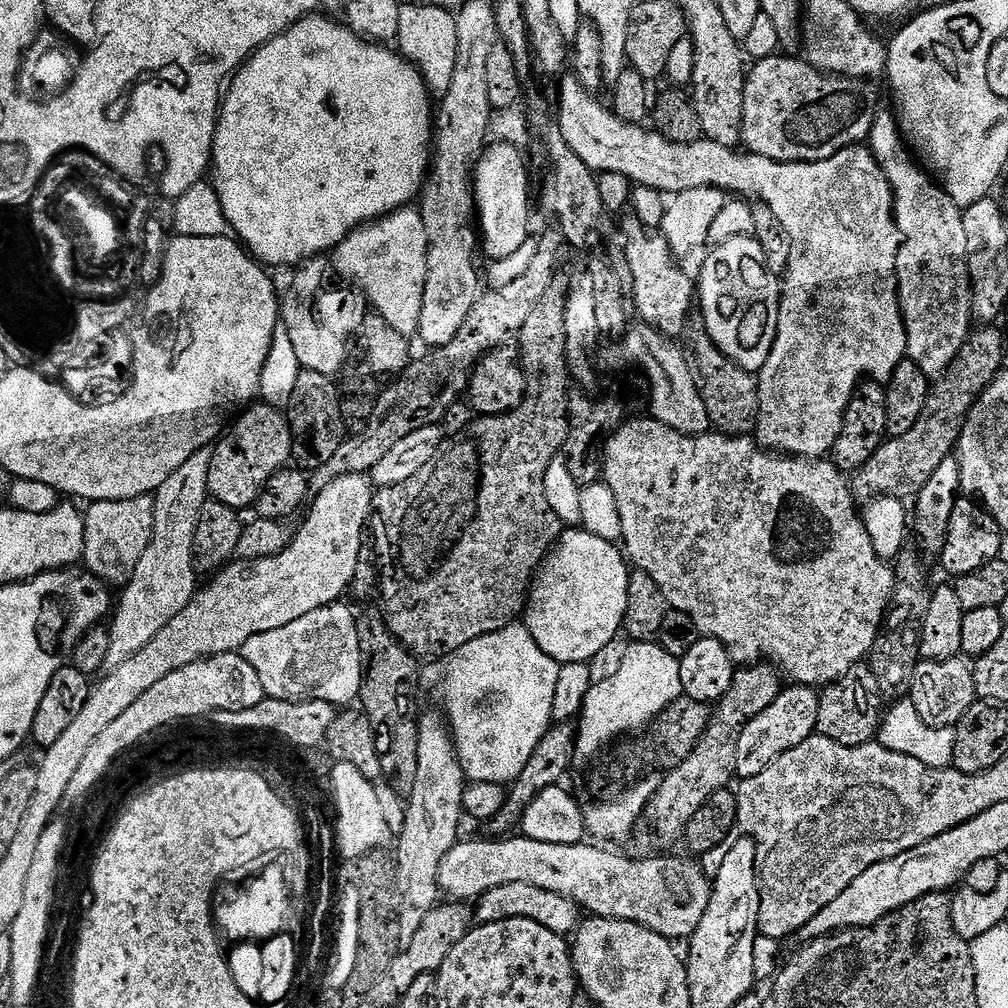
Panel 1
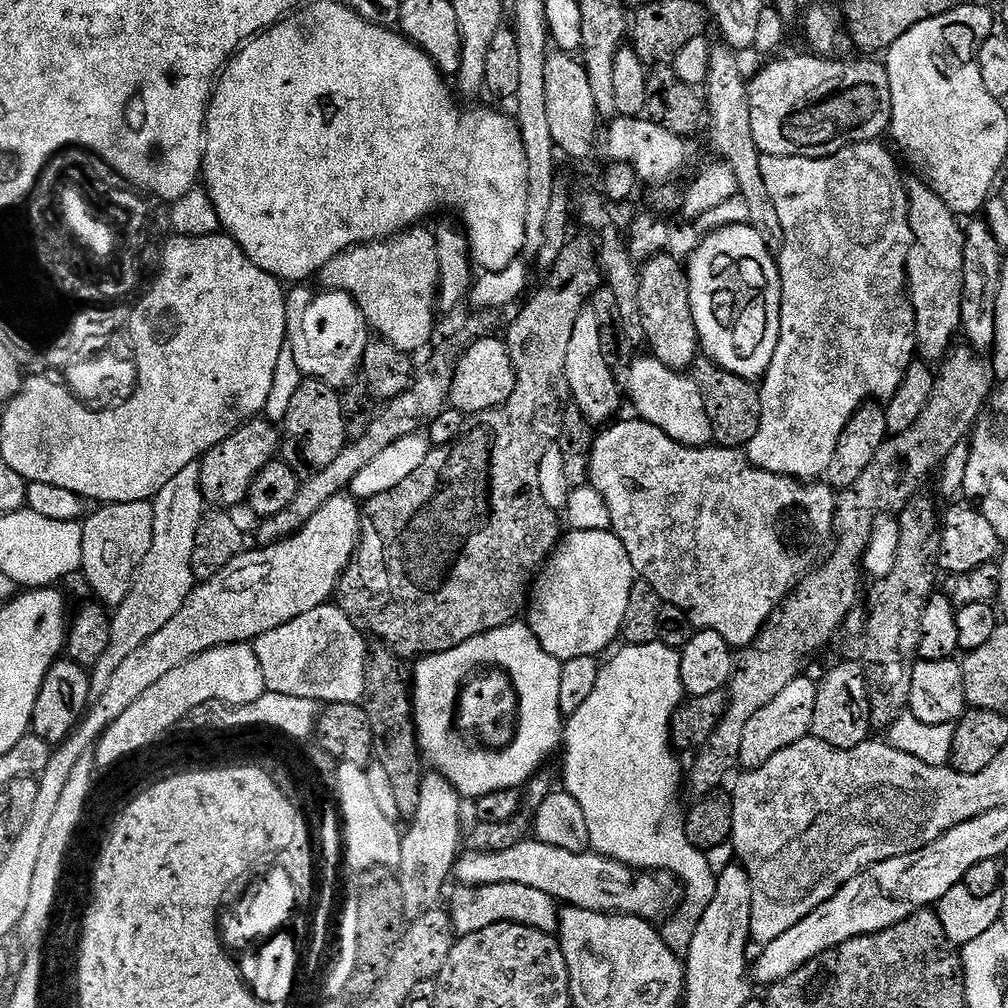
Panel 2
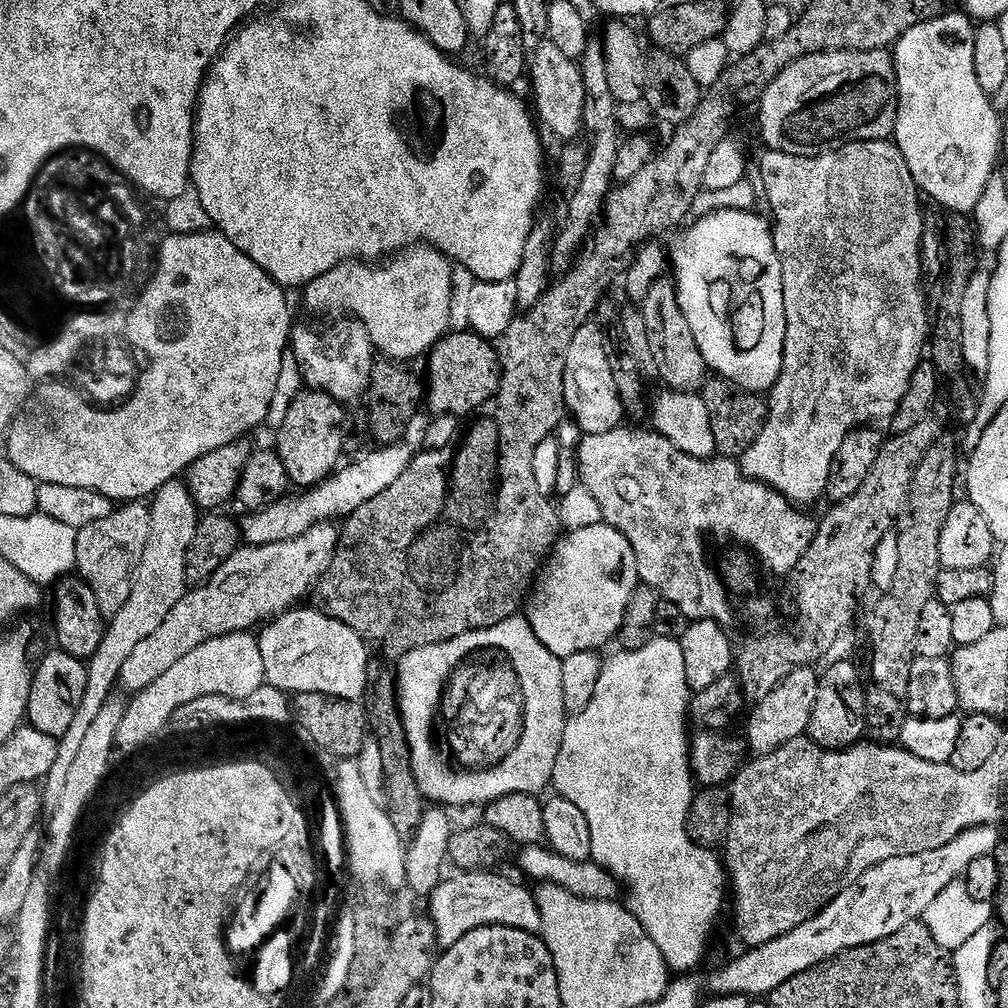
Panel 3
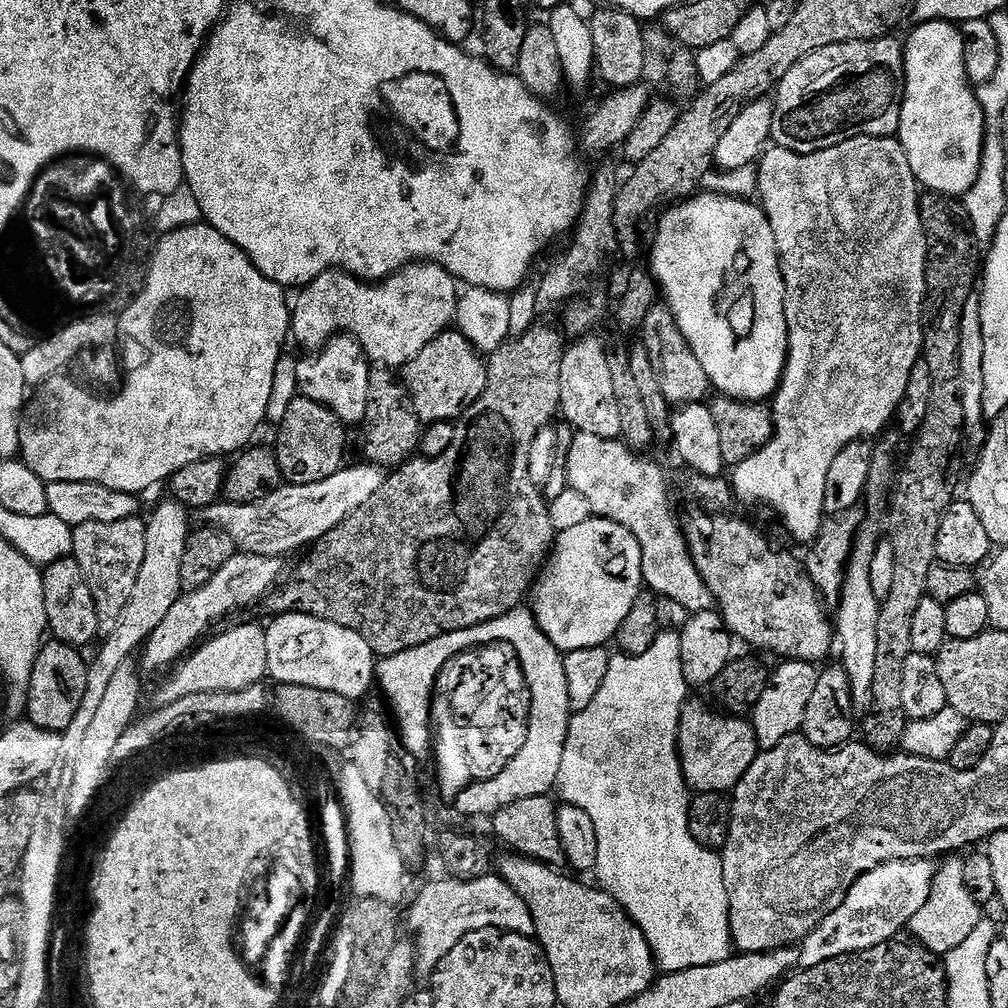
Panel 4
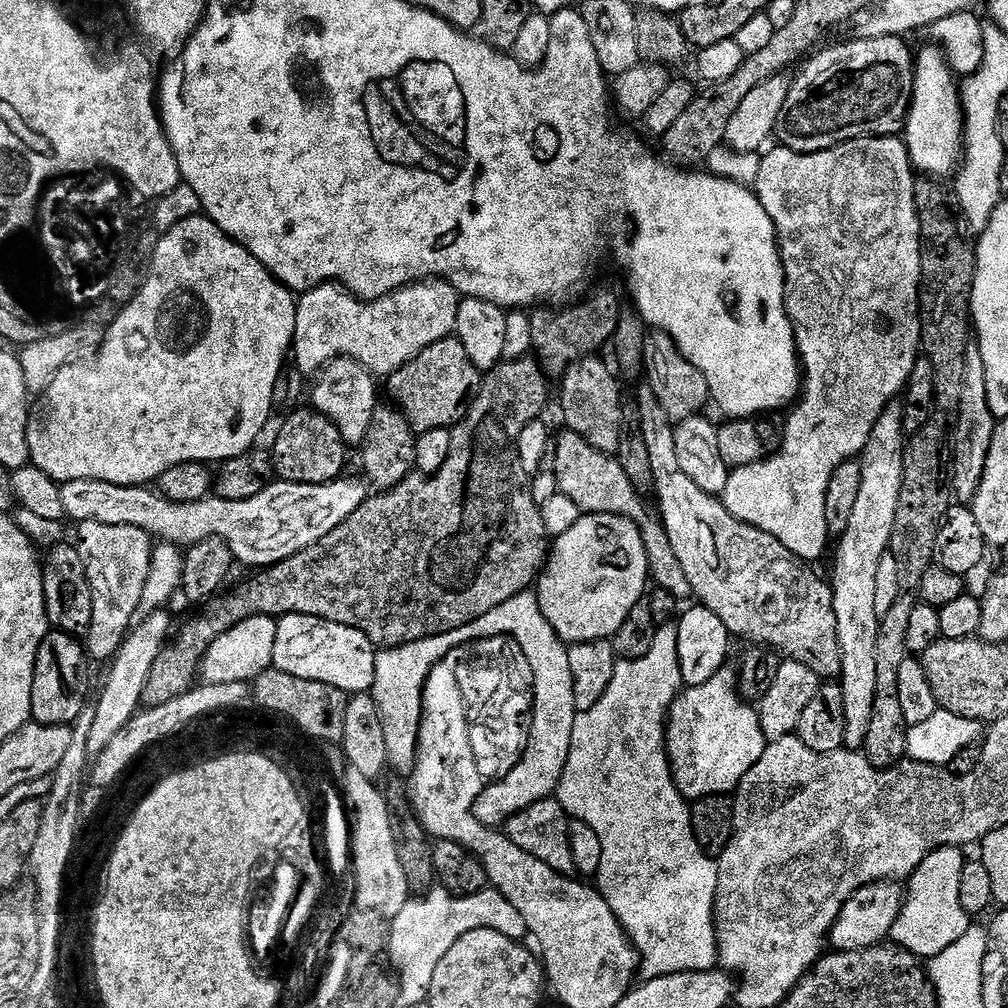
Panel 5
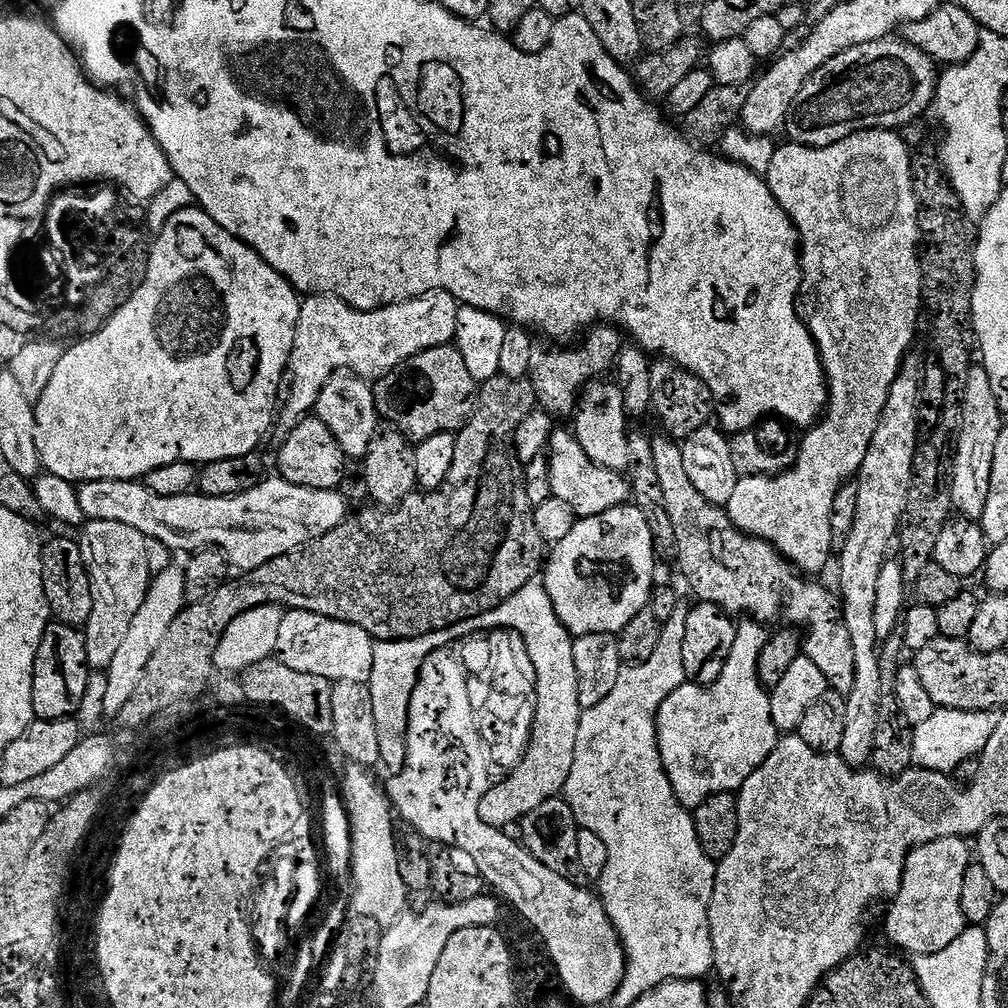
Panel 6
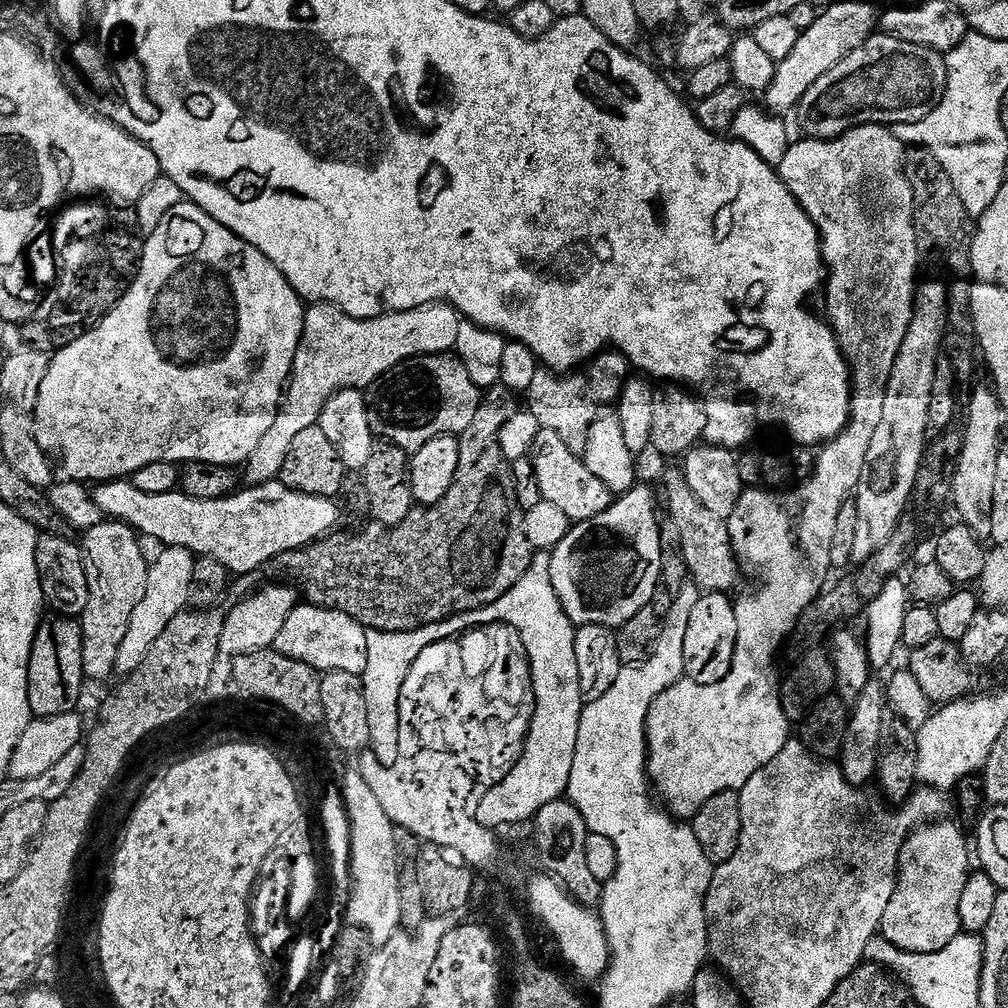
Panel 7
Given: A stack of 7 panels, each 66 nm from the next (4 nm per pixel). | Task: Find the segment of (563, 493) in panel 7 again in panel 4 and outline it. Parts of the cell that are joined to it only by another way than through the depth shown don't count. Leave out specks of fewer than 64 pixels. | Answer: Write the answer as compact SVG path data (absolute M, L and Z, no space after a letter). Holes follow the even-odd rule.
M576 432L573 437L568 444L568 457L563 457L562 460L568 471L568 486L578 490L578 494L582 494L586 502L590 502L593 517L618 522L618 526L626 526L626 530L630 530L630 534L638 538L642 550L645 585L657 597L665 596L671 601L677 601L690 614L713 611L711 592L695 568L694 558L688 551L685 525L672 509L672 492L668 489L668 476L664 473L663 466L652 460L642 460L646 458L632 452L621 439L594 438L594 434L585 432Z

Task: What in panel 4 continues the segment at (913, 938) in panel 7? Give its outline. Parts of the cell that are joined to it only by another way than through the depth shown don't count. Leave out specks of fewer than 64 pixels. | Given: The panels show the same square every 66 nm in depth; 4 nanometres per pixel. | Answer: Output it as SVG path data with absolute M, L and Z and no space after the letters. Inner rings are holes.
M952 858L948 865L939 869L936 881L932 884L930 898L926 898L926 906L914 914L910 925L910 932L919 944L925 944L929 950L943 958L953 952L970 934L974 926L982 918L982 905L970 898L970 890L966 890L966 874L964 862L960 858ZM957 859L957 860L956 860ZM952 860L952 861L951 861Z

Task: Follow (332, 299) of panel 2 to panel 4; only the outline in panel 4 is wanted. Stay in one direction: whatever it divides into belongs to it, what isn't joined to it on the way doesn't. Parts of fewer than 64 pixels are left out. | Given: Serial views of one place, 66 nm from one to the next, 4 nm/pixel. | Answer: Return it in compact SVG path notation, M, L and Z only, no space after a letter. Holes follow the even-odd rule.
M341 334L333 338L325 348L307 358L309 360L302 361L296 368L299 395L334 410L334 414L345 426L363 425L371 374L370 361L359 342L353 336Z

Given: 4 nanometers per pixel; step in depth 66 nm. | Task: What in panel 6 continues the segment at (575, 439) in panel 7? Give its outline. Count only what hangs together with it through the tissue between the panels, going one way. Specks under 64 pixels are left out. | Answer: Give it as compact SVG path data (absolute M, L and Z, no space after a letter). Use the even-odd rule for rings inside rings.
M596 326L579 341L581 344L577 348L549 346L544 342L533 343L527 379L532 381L537 405L553 418L568 415L571 417L576 411L577 404L580 403L580 393L588 387L589 383L607 377L604 375L608 371L611 373L617 367L622 347L620 336L622 337L622 332L619 327ZM547 346L552 348L547 348Z

